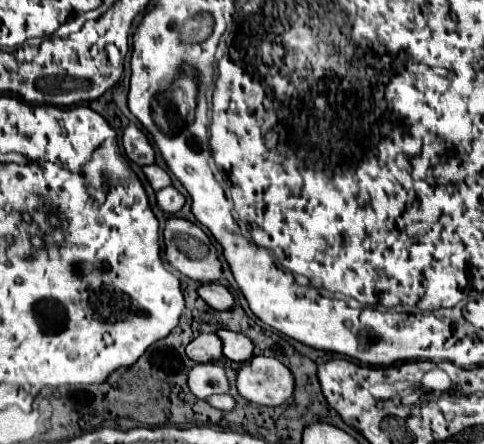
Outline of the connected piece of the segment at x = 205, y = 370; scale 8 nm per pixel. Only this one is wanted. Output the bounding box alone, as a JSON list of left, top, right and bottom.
[187,362,229,398]

